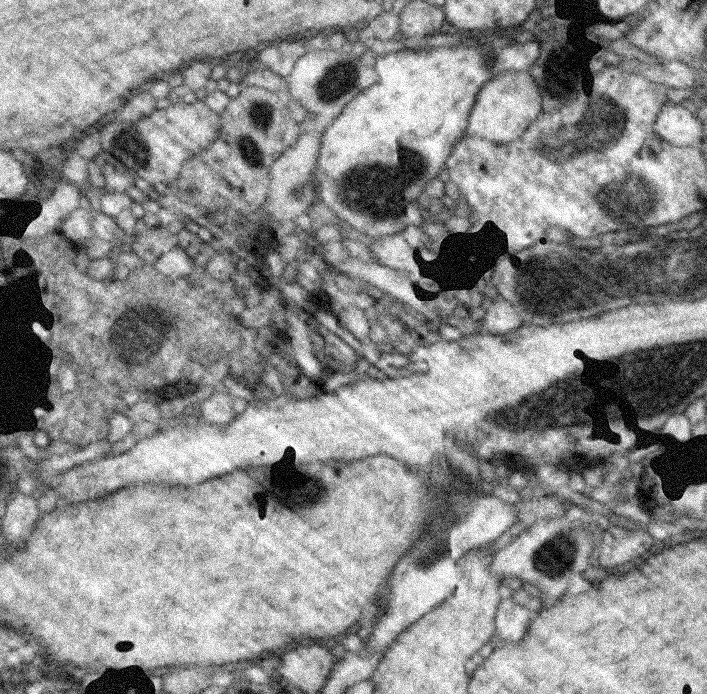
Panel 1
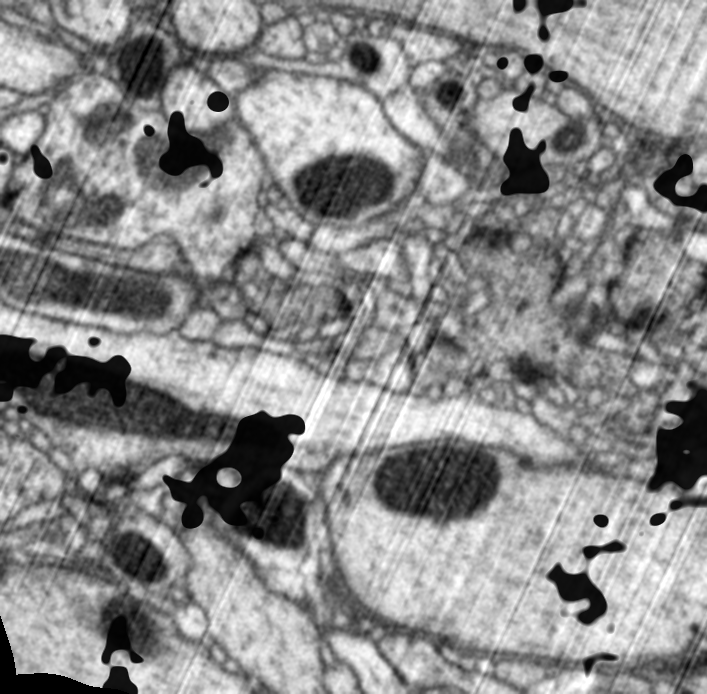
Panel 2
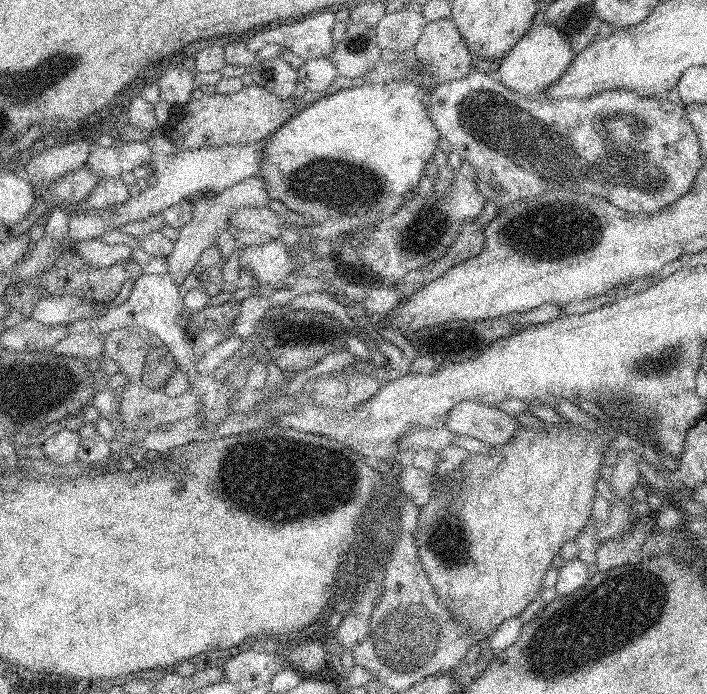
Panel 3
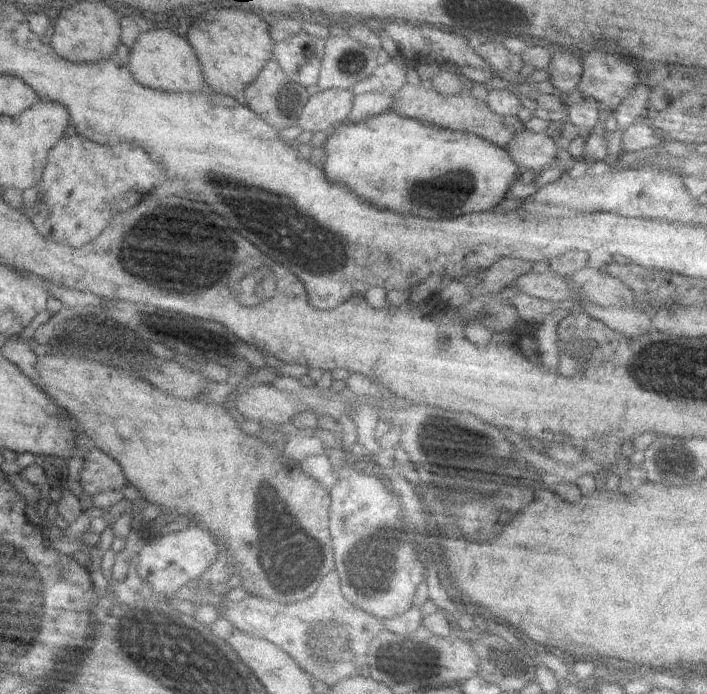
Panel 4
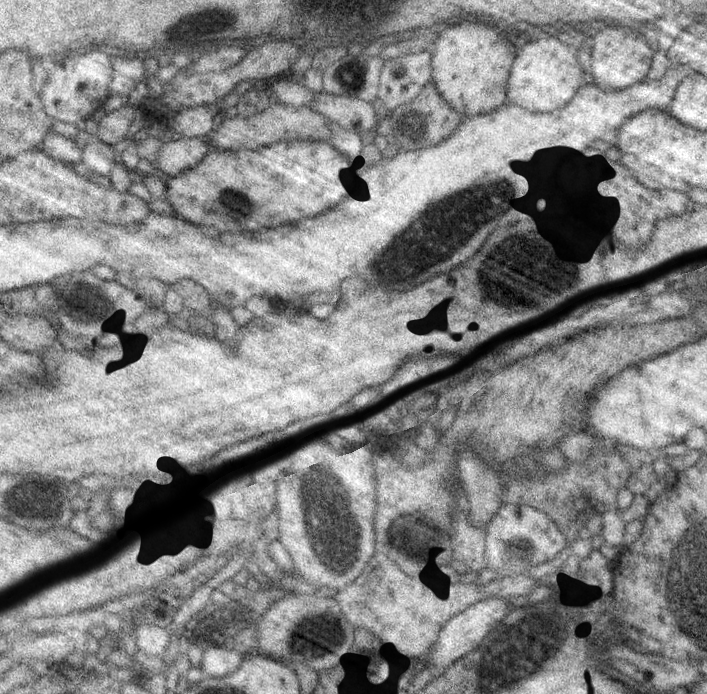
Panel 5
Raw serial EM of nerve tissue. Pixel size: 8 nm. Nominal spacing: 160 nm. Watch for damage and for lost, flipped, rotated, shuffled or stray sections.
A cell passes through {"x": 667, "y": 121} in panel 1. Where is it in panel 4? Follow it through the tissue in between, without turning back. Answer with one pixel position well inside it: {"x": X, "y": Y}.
{"x": 6, "y": 95}

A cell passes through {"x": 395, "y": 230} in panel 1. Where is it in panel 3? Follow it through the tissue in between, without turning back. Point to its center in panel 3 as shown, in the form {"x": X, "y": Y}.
{"x": 361, "y": 153}

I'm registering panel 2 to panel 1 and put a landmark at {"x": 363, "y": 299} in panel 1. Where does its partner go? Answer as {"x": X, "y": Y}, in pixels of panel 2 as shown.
{"x": 345, "y": 287}

